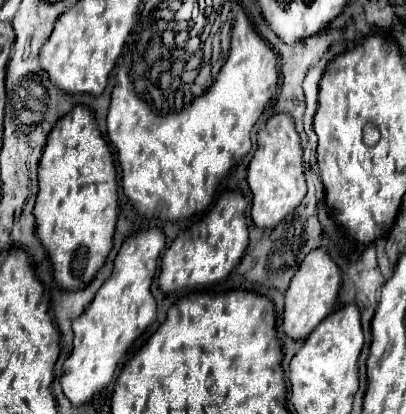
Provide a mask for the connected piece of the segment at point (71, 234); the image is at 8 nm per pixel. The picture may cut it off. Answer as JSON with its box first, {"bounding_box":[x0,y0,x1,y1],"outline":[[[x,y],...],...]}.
{"bounding_box":[35,106,119,290],"outline":[[[75,106],[47,138],[47,148],[43,150],[39,162],[39,194],[35,202],[35,220],[37,220],[37,236],[43,242],[53,268],[55,280],[63,290],[83,288],[91,282],[97,270],[103,266],[111,246],[113,232],[119,216],[119,196],[117,196],[117,170],[113,164],[113,154],[103,140],[95,116],[87,106]]]}

